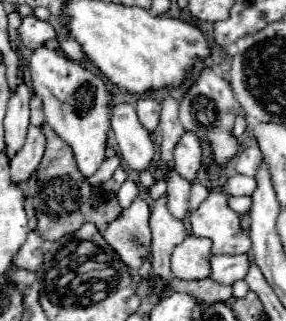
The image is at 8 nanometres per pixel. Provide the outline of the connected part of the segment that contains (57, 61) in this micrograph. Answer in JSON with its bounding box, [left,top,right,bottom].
[28,46,110,176]

